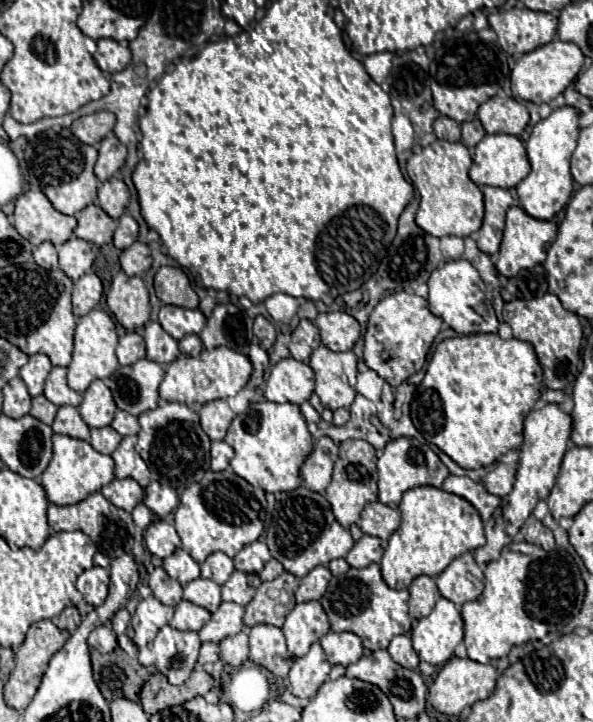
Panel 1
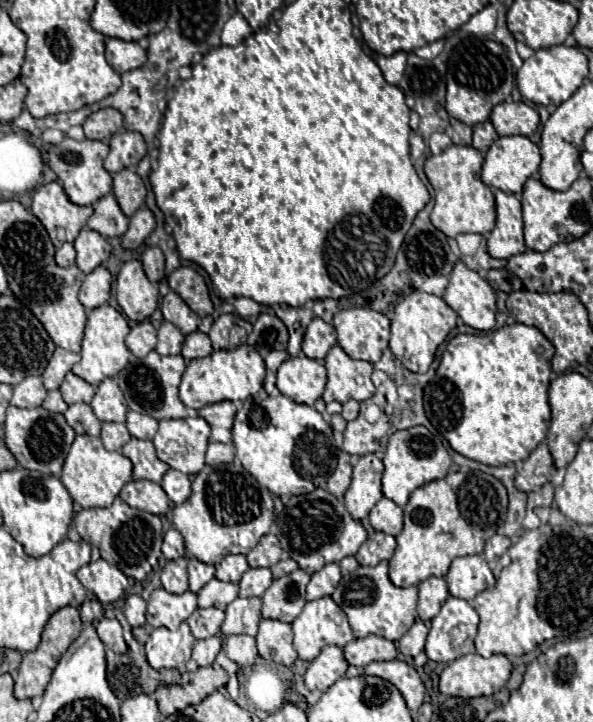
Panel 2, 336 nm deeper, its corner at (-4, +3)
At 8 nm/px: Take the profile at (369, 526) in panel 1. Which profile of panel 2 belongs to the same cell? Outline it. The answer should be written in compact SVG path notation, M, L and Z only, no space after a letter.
M382 497L370 511L370 523L376 531L396 537L402 531L402 509L394 501Z

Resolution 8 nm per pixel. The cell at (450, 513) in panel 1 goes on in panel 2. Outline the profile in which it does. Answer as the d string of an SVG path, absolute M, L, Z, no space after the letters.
M462 455L456 457L460 471L458 473L448 473L444 479L430 481L414 491L410 495L408 505L404 507L404 529L400 535L396 535L398 547L394 551L394 557L390 559L390 579L396 587L410 587L418 585L420 581L428 577L444 577L448 573L448 567L452 559L464 557L464 555L476 555L484 551L486 541L498 533L498 529L504 525L506 519L506 507L508 507L508 497L506 497L506 487L494 477L488 475L480 469L476 469L474 461L464 459Z

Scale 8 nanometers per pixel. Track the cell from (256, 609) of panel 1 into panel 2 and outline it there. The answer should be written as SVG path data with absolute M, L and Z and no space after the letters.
M296 569L280 579L274 579L274 583L262 597L262 617L292 623L306 603L308 581L310 575L302 569Z

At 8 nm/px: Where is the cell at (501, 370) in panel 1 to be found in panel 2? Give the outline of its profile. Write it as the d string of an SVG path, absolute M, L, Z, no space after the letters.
M522 323L482 335L456 335L442 355L436 377L424 389L426 415L450 447L468 459L486 465L524 461L548 433L552 357L554 345L544 333Z

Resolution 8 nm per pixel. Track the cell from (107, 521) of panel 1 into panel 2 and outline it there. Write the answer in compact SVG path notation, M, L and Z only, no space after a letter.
M116 499L116 503L106 509L78 511L74 515L74 527L82 539L100 549L102 559L116 565L126 577L132 577L134 581L144 581L150 575L152 565L148 563L148 553L154 549L154 545L162 543L164 535L160 517L140 509L132 509L122 499Z

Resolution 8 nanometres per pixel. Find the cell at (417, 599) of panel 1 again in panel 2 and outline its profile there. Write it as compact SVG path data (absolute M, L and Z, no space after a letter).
M428 577L418 585L418 615L422 621L430 621L438 615L442 603L448 599L448 585L442 577Z

